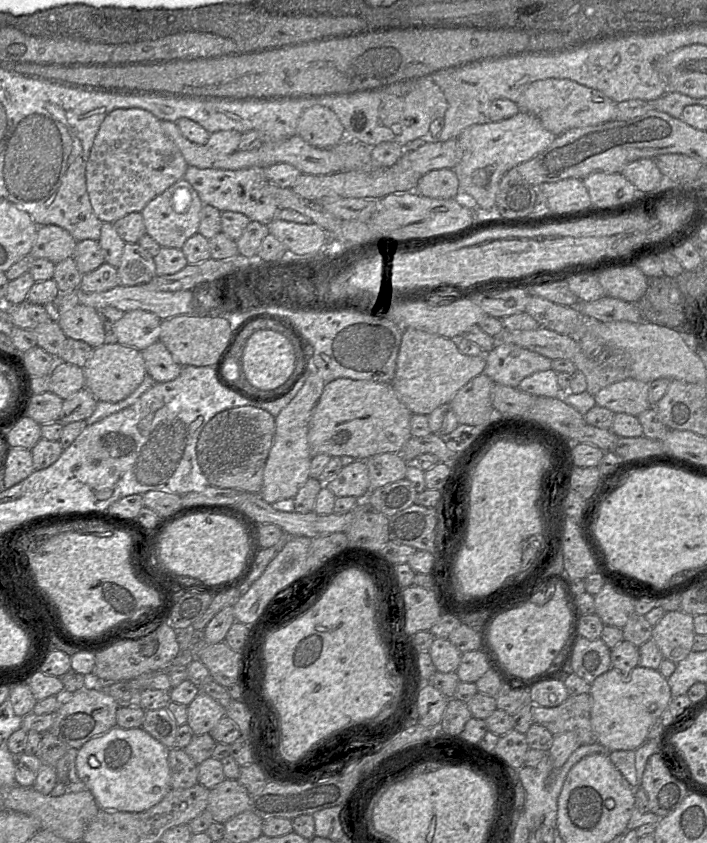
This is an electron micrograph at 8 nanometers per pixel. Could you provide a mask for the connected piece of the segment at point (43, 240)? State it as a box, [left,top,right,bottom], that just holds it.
[29,226,76,264]

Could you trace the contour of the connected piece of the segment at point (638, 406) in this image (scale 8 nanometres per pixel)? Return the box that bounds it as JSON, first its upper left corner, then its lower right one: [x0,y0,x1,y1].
[594,378,651,416]

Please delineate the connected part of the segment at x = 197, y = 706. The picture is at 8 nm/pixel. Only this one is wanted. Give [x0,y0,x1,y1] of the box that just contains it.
[187,691,225,735]

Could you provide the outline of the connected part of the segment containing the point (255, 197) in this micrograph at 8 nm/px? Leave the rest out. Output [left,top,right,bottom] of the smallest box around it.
[183,166,312,225]

